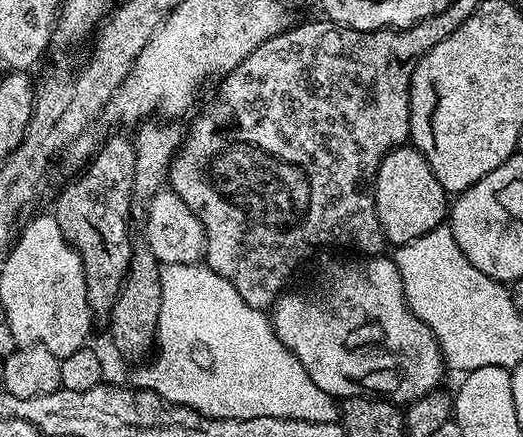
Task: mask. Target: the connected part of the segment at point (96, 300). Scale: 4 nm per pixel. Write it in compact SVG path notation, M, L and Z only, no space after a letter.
M115 135L103 144L98 144L89 162L78 172L79 175L59 195L53 214L57 225L61 225L61 233L67 242L75 248L81 257L85 269L85 289L87 300L91 306L92 316L110 316L113 305L119 296L121 285L127 276L131 264L131 199L135 195L135 145L130 138Z

